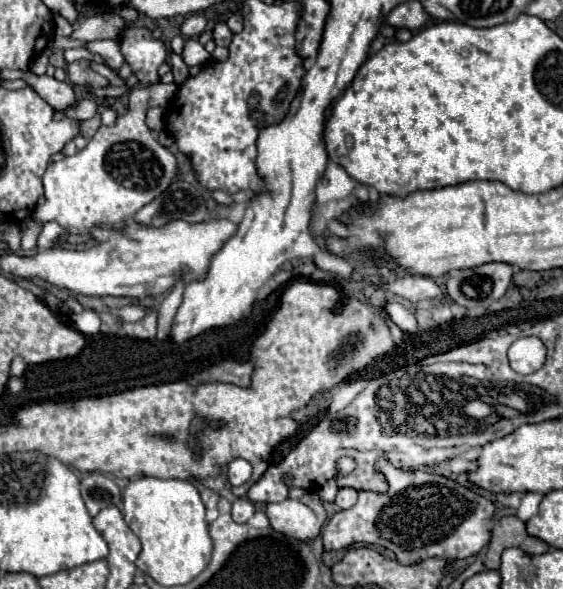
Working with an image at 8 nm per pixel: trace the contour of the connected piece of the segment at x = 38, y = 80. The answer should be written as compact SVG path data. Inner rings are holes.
M27 73L27 83L39 93L39 97L43 101L47 101L55 111L65 111L69 107L73 107L77 103L75 99L75 91L71 85L67 85L65 81L57 81L55 77L47 77L47 75L33 75Z

